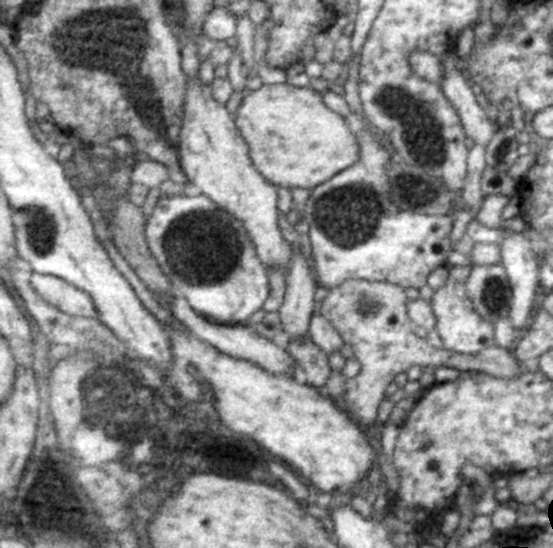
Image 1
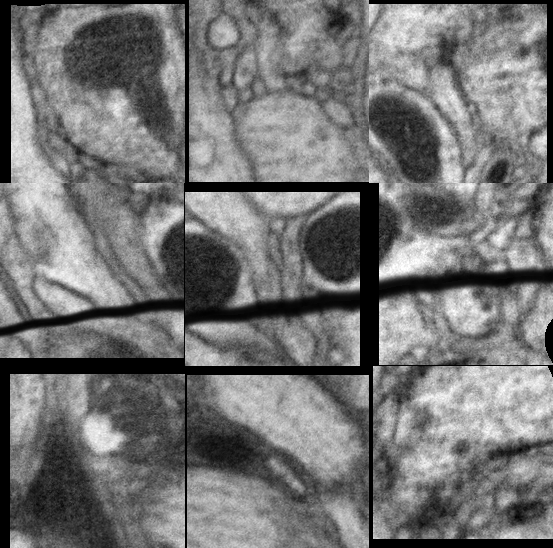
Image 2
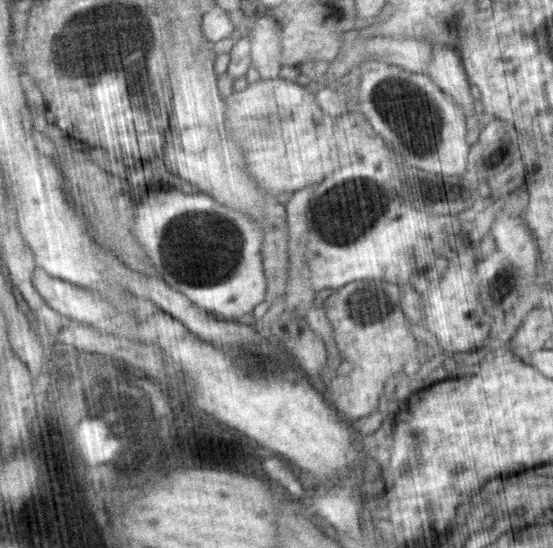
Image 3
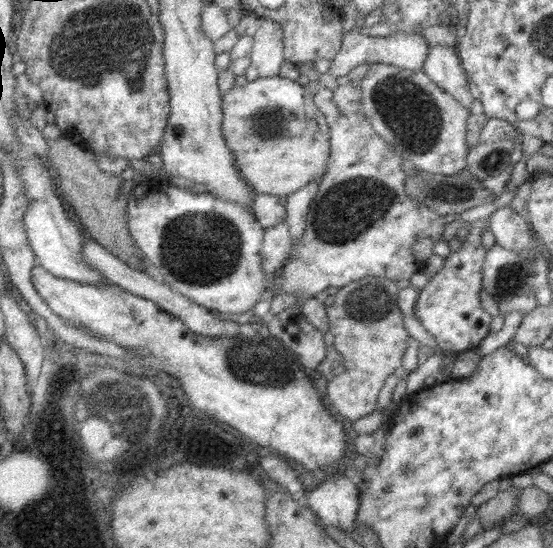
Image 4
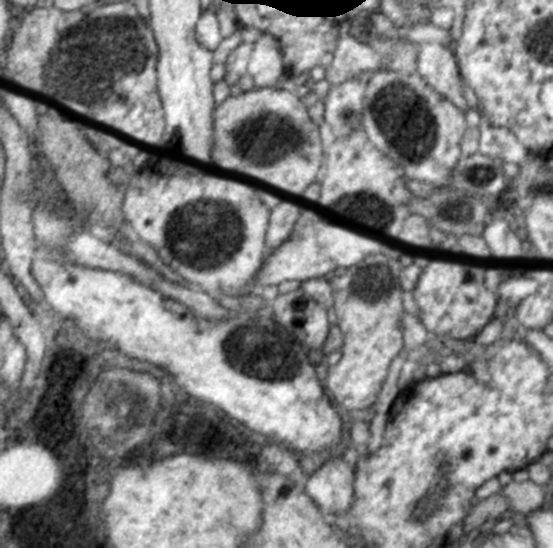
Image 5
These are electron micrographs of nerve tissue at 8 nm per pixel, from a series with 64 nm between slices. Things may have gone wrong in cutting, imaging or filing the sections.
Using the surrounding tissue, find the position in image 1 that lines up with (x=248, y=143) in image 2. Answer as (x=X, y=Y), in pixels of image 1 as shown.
(x=242, y=131)

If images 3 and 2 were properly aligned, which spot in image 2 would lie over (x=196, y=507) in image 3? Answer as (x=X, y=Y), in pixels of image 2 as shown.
(x=197, y=504)

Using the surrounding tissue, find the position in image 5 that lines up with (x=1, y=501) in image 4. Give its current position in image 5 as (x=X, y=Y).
(x=2, y=497)

